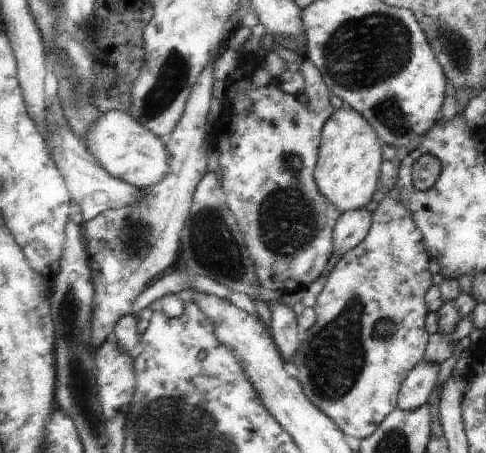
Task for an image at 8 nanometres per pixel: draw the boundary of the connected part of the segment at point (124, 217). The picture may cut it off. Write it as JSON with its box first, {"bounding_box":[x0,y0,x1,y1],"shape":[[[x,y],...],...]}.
{"bounding_box":[82,63,214,348],"shape":[[[209,63],[192,87],[179,124],[165,138],[168,176],[154,187],[142,189],[143,199],[134,207],[108,209],[82,225],[95,288],[91,320],[91,343],[94,348],[110,338],[123,316],[132,314],[133,305],[146,286],[176,262],[180,230],[190,214],[197,184],[206,174],[206,122],[214,79],[214,68]]]}

